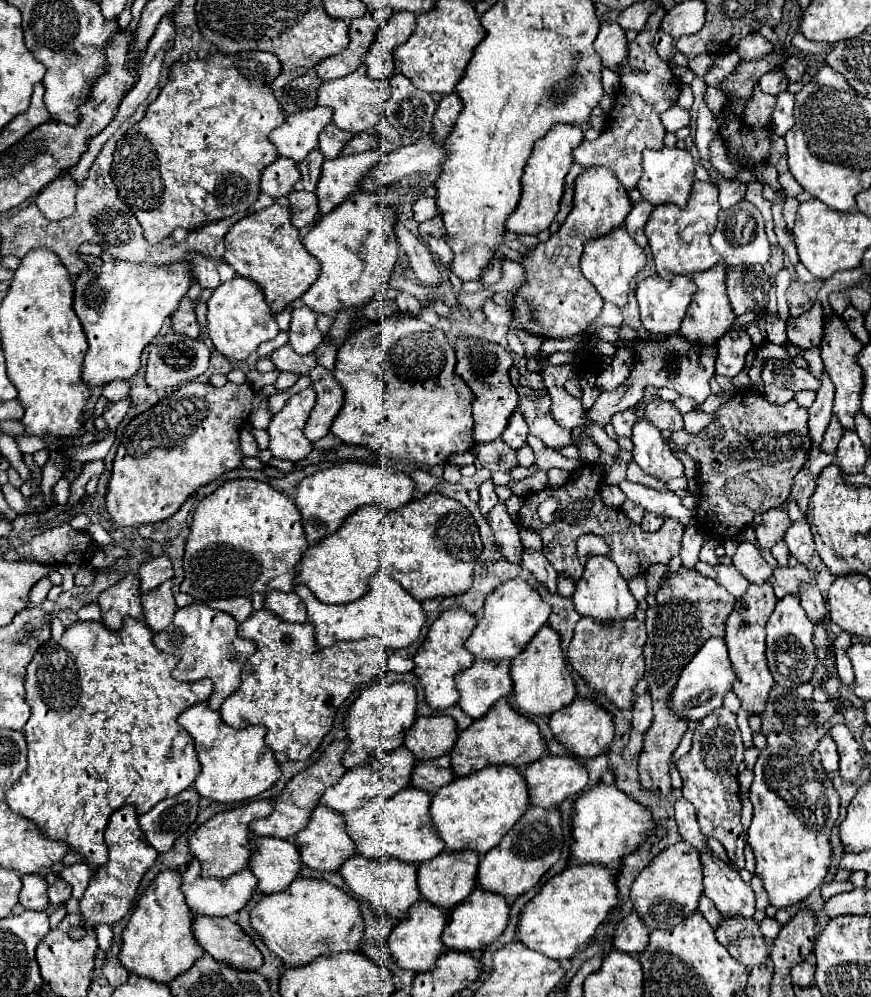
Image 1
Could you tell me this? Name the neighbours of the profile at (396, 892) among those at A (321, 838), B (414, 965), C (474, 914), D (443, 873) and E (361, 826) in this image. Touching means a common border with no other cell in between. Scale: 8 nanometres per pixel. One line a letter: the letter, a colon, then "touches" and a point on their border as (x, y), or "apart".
A: touches (346, 860)
B: touches (407, 911)
C: apart
D: touches (417, 883)
E: touches (387, 856)

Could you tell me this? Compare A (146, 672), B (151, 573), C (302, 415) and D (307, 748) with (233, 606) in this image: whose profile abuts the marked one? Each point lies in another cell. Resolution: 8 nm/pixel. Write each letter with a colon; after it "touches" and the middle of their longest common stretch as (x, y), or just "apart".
A: apart
B: apart
C: apart
D: touches (247, 617)

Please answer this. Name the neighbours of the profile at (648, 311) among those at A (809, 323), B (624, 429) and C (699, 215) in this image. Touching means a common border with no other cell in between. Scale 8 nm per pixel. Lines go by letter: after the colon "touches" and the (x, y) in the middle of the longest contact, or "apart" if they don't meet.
A: apart
B: apart
C: touches (672, 276)

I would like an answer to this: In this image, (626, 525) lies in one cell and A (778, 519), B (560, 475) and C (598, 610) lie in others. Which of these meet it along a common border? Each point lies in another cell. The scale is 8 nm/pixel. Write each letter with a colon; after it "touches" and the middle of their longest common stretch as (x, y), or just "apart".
A: apart
B: touches (562, 484)
C: touches (617, 568)

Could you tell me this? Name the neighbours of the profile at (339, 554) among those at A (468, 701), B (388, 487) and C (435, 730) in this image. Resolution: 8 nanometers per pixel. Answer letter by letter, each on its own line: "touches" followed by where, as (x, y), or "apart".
A: apart
B: touches (357, 508)
C: apart

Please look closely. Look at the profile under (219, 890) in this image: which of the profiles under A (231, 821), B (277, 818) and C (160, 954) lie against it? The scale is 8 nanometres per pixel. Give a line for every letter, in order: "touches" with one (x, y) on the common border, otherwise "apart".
A: touches (224, 877)
B: apart
C: touches (186, 902)

